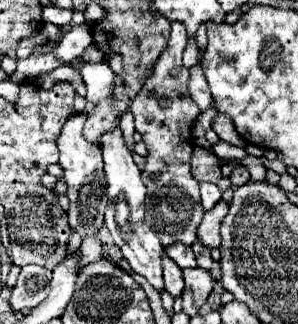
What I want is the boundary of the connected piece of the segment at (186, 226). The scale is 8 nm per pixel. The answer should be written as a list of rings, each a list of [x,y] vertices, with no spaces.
[[[173,22],[167,48],[161,52],[143,88],[131,102],[135,130],[143,136],[143,142],[149,148],[147,166],[143,170],[143,184],[147,186],[147,224],[159,234],[159,240],[165,246],[173,242],[193,244],[197,238],[195,230],[205,214],[199,198],[199,182],[191,174],[191,126],[201,110],[187,94],[189,68],[181,62],[185,44],[187,30],[183,30],[183,22]]]

